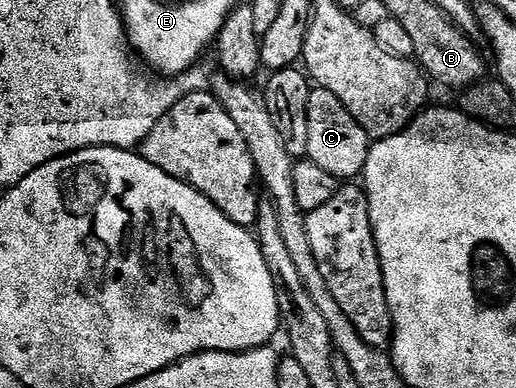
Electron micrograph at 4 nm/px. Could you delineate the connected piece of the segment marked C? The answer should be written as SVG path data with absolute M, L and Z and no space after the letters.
M315 86L309 94L309 150L306 159L316 163L339 182L351 182L362 177L373 140L360 126L357 118L345 110L341 98L329 90Z

